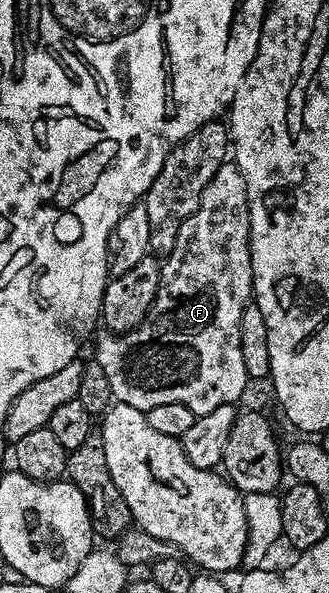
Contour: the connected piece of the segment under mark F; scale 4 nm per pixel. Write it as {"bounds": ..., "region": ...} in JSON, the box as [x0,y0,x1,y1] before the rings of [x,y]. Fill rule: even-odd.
{"bounds":[94,161,253,417],"region":[[[225,161],[219,166],[217,173],[213,173],[213,181],[209,181],[209,185],[205,185],[197,209],[187,218],[185,225],[181,225],[181,229],[177,229],[173,249],[161,263],[161,281],[157,285],[157,297],[149,309],[149,313],[141,321],[141,325],[137,325],[133,331],[103,333],[99,339],[99,344],[95,347],[94,362],[99,363],[101,369],[105,369],[105,377],[109,377],[109,389],[112,396],[118,402],[133,405],[133,409],[144,413],[157,405],[185,405],[185,409],[189,409],[196,417],[205,413],[213,413],[213,409],[217,409],[217,405],[238,404],[237,401],[242,397],[243,390],[249,385],[244,358],[241,357],[241,319],[243,310],[253,299],[252,281],[251,222],[249,221],[249,201],[247,200],[245,177],[235,162]]]}

